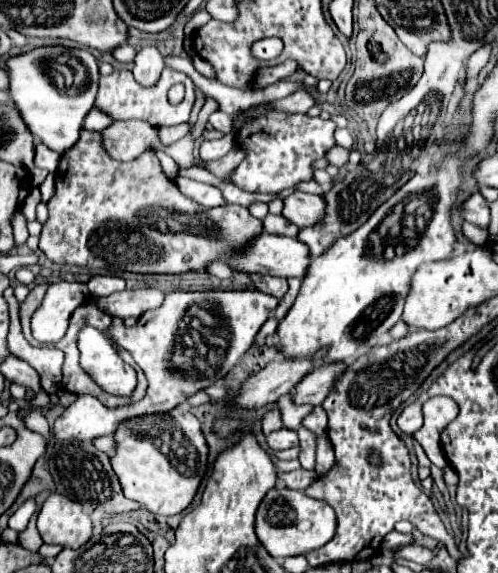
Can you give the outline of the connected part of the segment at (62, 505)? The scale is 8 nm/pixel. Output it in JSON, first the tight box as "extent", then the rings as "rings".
{"extent":[37,492,91,548],"rings":[[[53,492],[41,506],[37,530],[45,544],[79,548],[91,538],[91,518],[79,502]]]}

